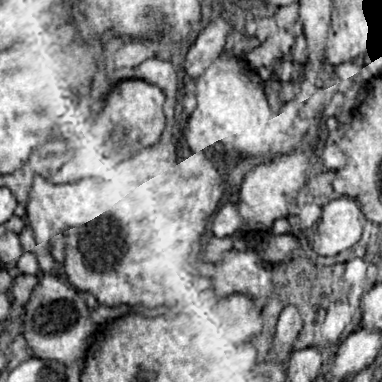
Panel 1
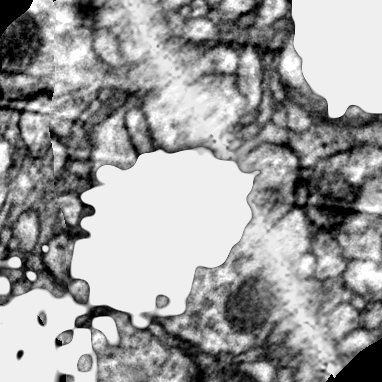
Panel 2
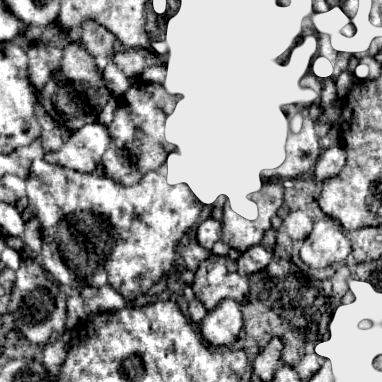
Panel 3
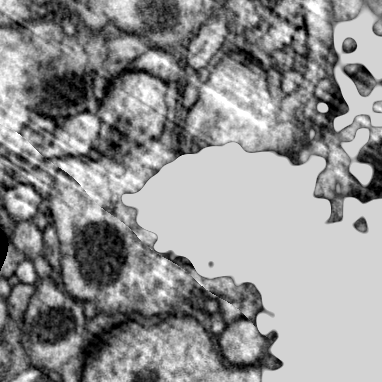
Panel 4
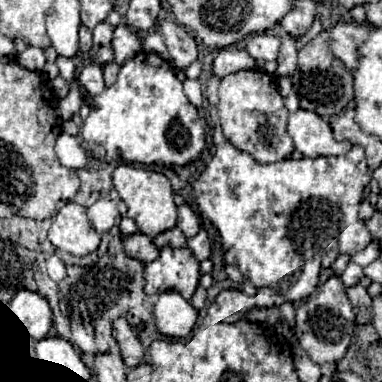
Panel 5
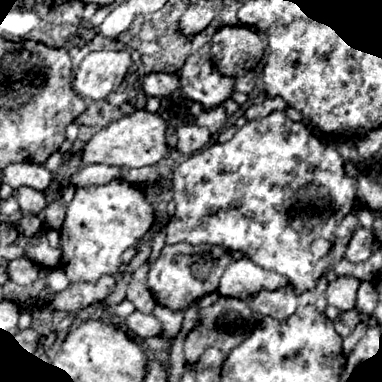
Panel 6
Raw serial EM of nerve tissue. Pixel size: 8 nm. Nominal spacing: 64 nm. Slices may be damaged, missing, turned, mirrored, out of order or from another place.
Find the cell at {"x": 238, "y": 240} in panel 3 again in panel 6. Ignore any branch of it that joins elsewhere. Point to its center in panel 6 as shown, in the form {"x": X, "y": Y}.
{"x": 139, "y": 140}

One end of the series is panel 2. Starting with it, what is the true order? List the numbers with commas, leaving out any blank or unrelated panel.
2, 6, 1, 4, 5, 3

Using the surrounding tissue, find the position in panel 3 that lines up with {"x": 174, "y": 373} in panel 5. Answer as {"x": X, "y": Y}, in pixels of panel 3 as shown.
{"x": 189, "y": 360}

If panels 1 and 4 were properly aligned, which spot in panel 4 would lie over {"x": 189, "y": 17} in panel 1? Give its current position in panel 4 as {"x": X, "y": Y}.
{"x": 192, "y": 8}

